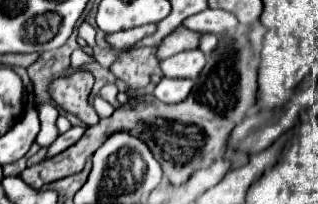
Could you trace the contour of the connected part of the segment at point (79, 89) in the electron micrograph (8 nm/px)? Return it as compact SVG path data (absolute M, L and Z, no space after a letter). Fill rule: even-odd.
M75 70L73 74L65 74L55 78L49 84L49 96L53 104L61 110L75 114L85 126L93 126L99 122L97 112L89 105L89 95L93 88L93 74L89 70Z

